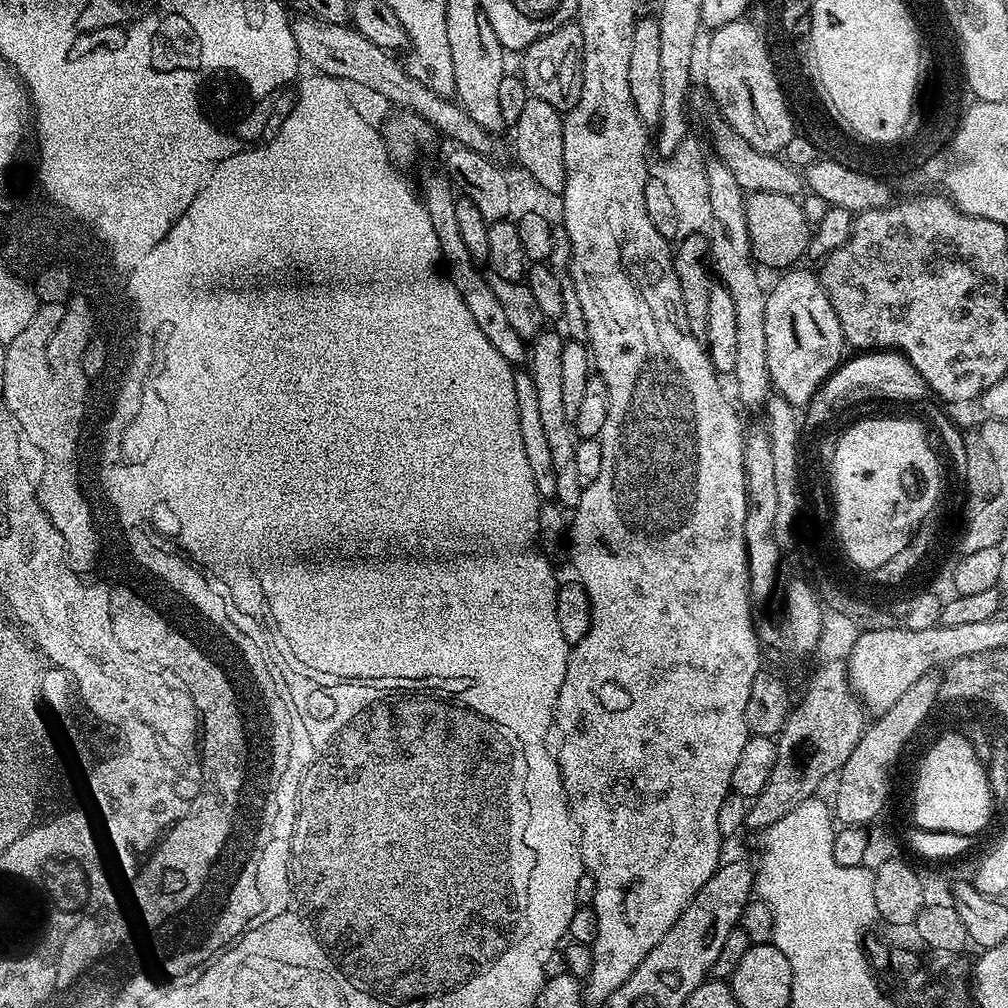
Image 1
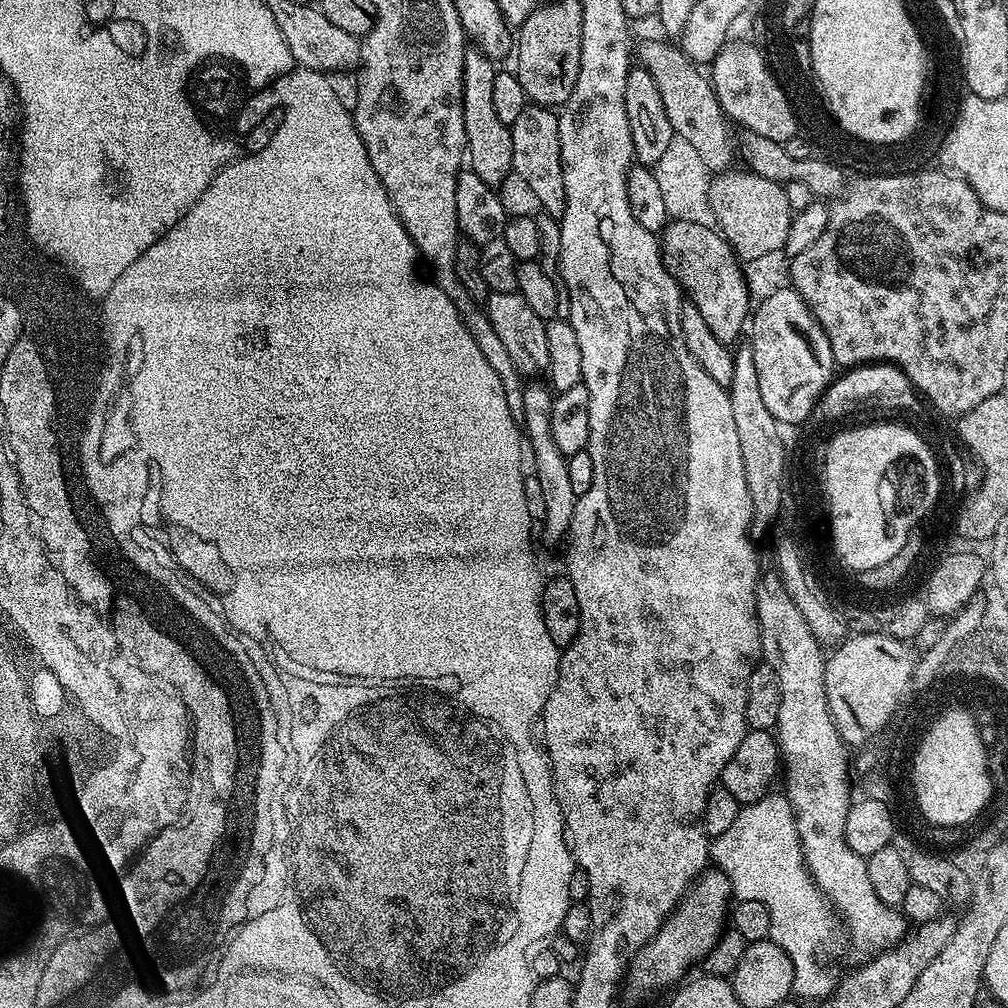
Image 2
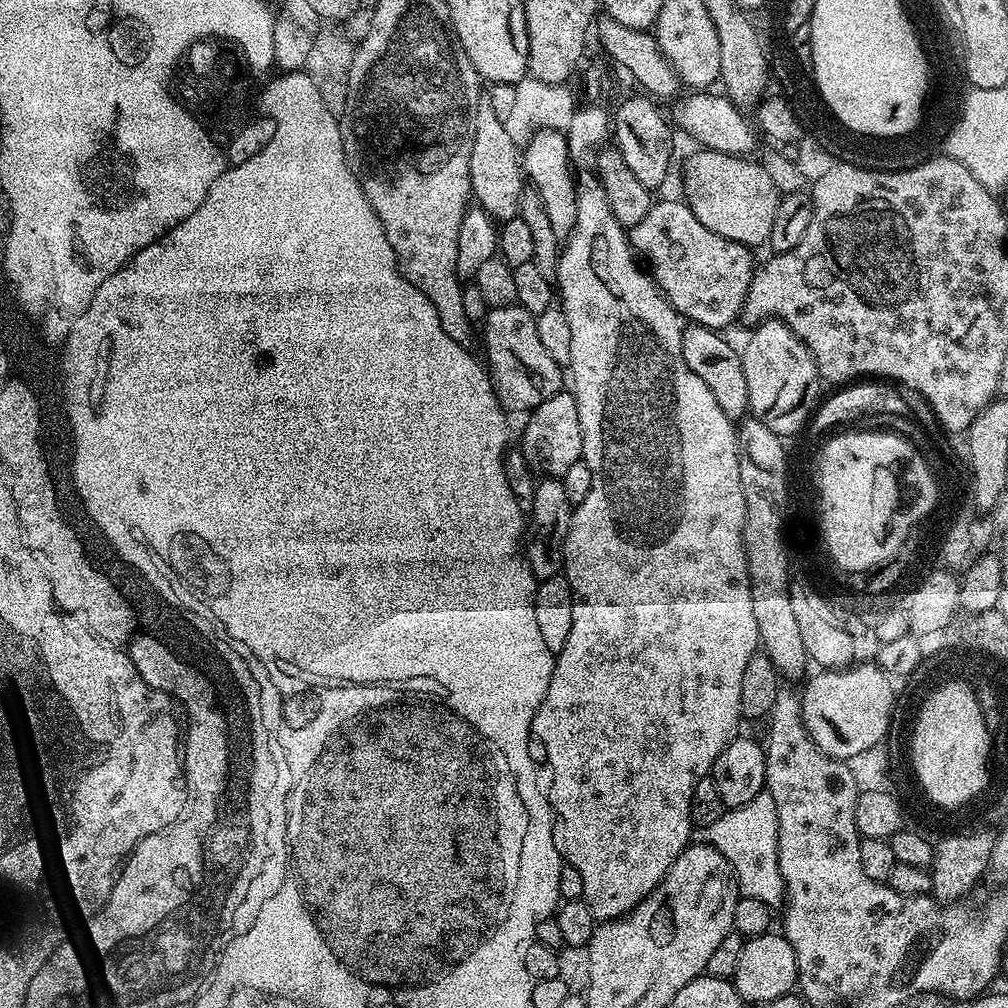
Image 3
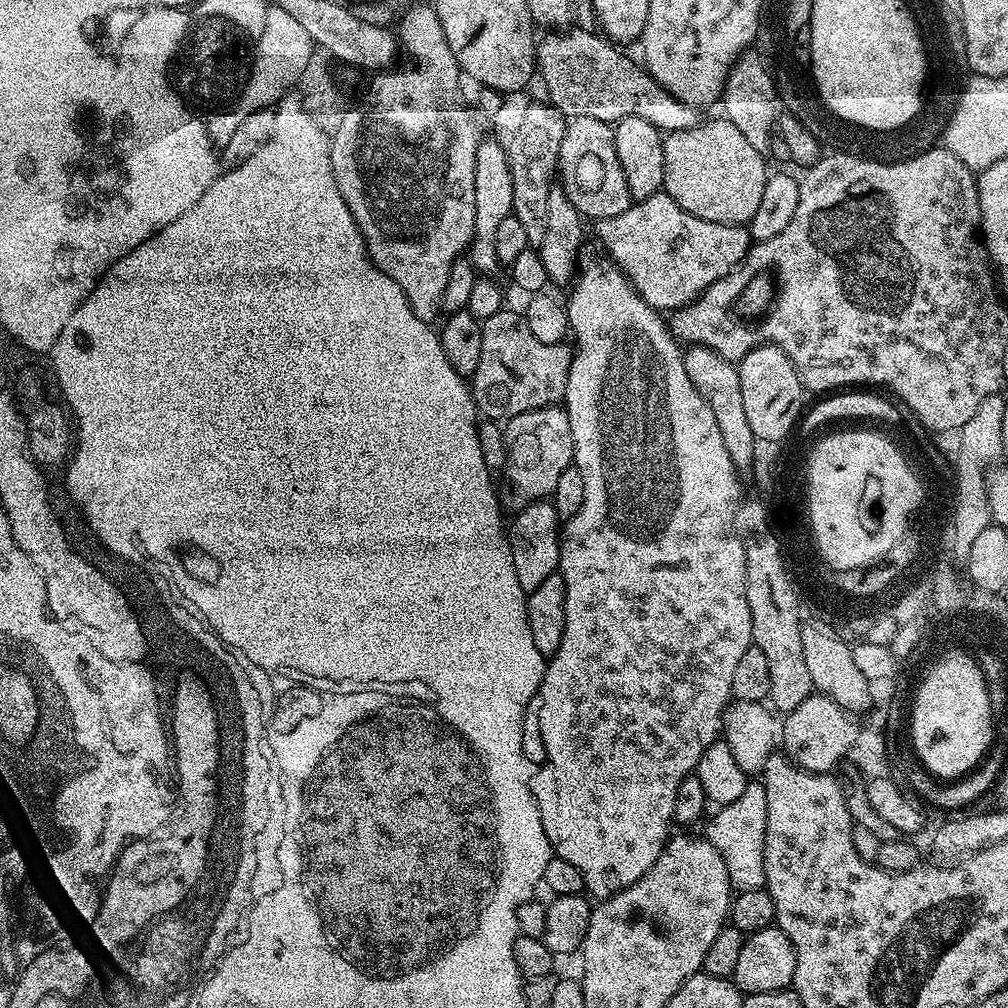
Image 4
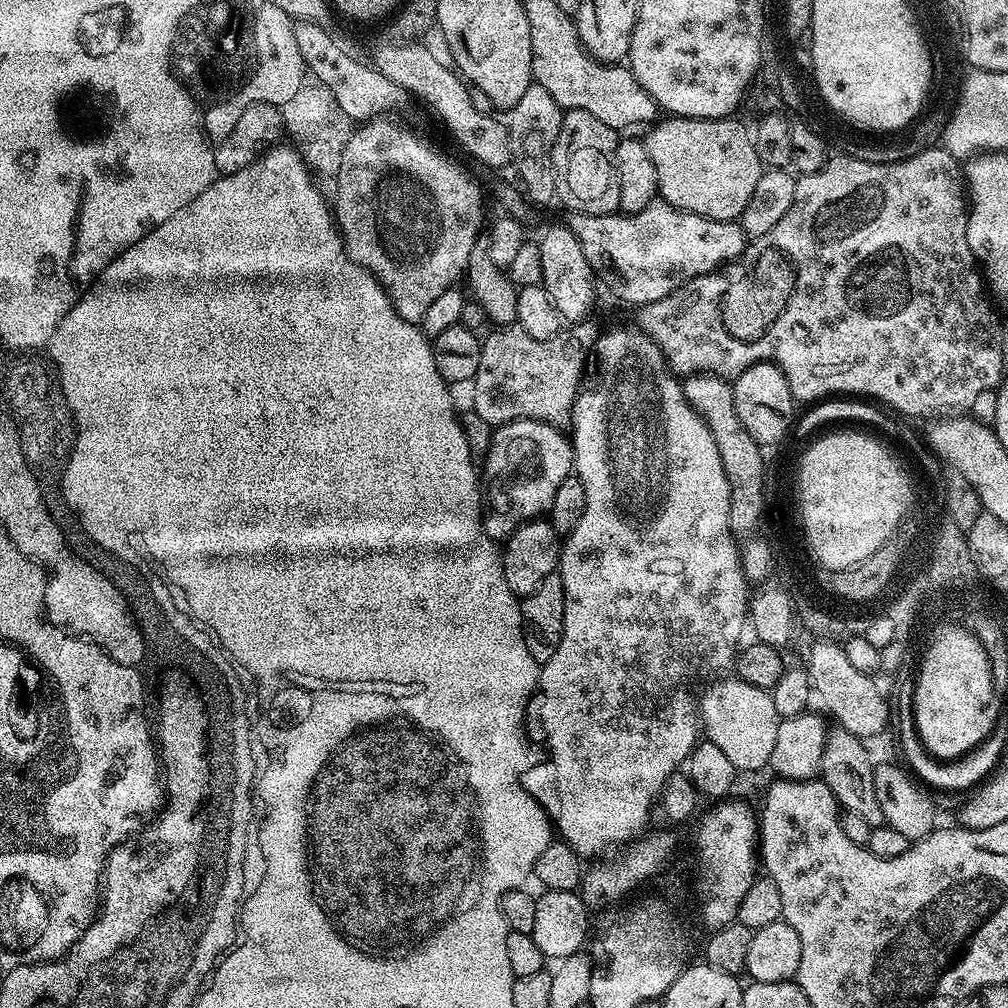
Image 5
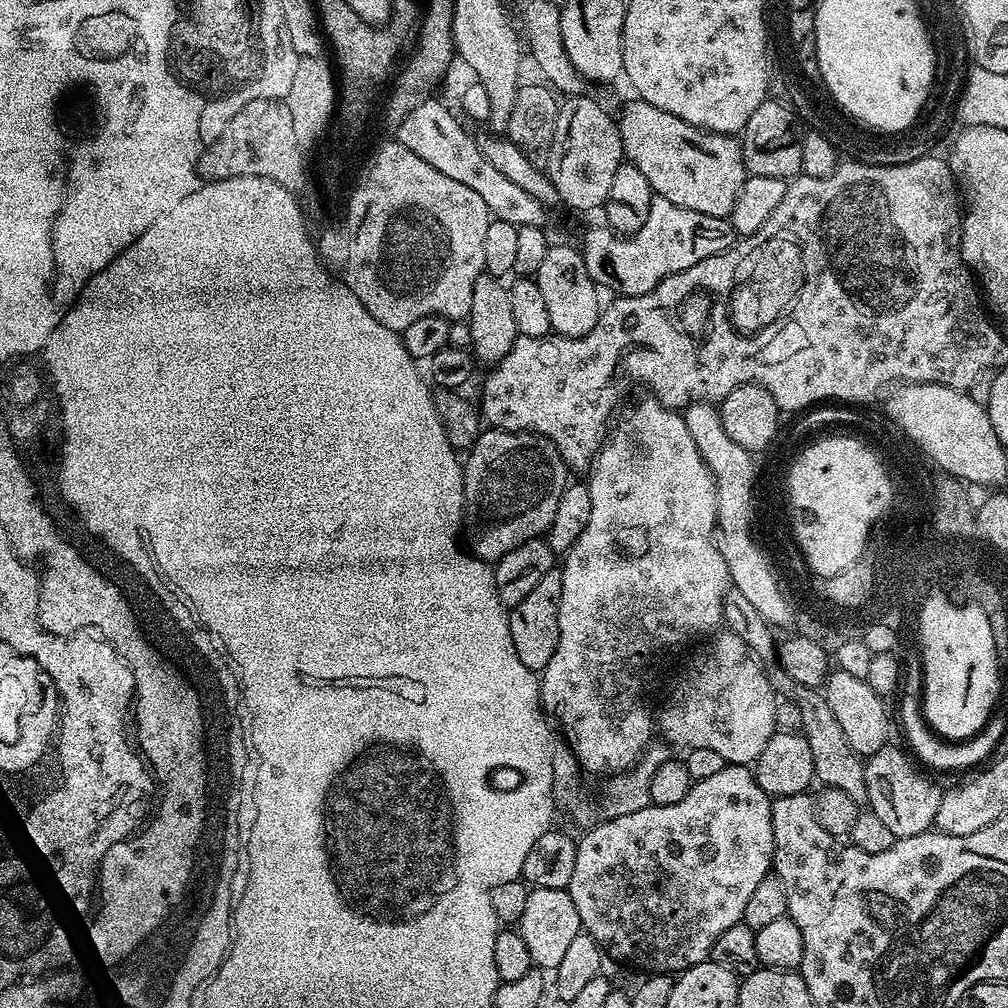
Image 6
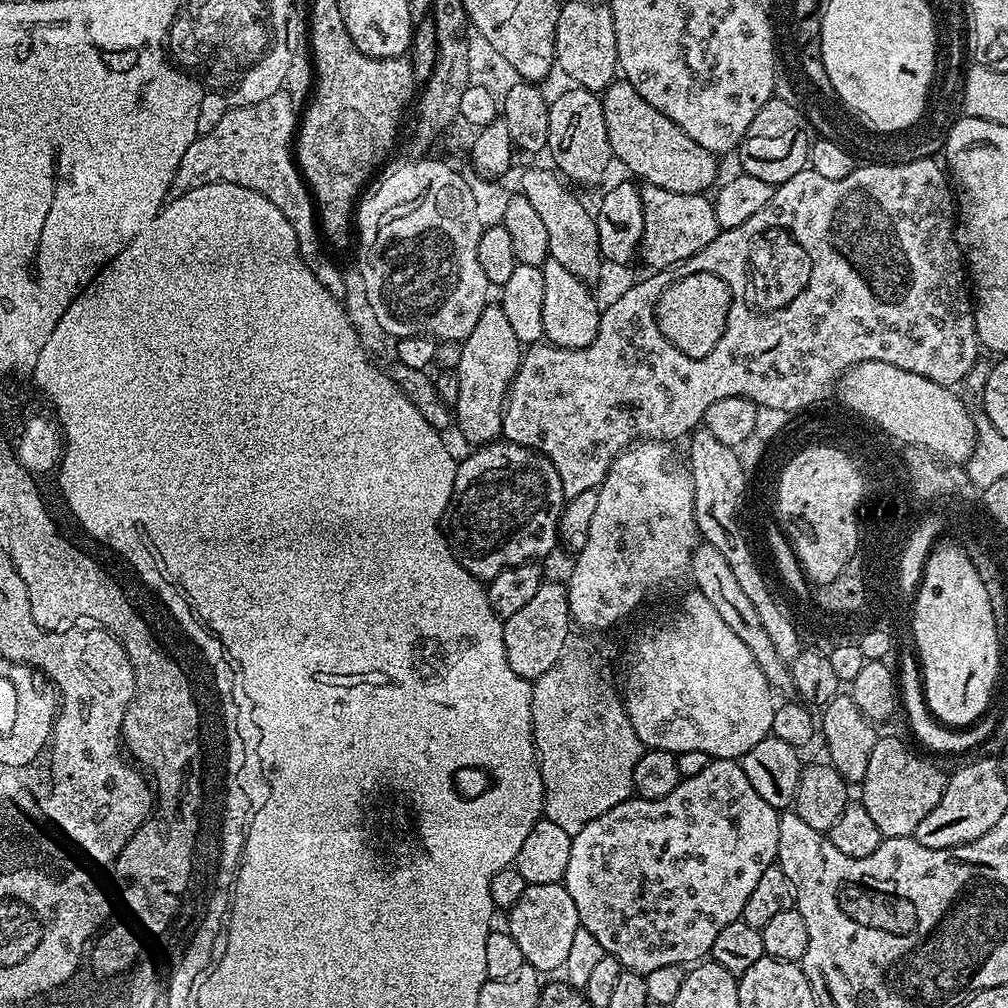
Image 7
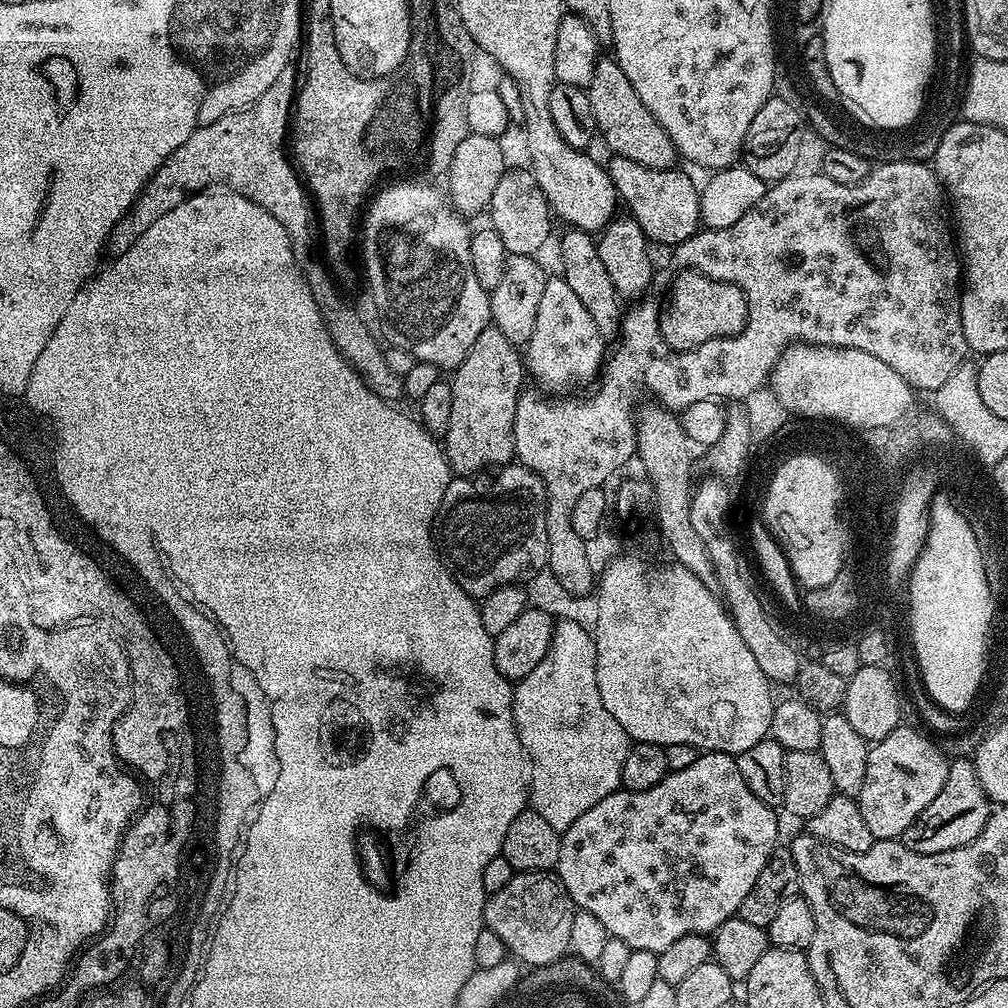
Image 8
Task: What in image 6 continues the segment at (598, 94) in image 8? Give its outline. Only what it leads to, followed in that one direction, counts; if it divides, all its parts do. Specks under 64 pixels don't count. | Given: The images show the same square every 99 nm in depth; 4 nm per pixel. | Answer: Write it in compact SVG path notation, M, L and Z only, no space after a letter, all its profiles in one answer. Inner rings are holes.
M632 98L621 110L620 116L618 112L618 123L624 160L642 170L655 195L666 198L666 202L674 202L674 206L682 206L698 214L731 217L738 190L742 190L746 179L741 141L735 135L723 136L690 126L690 122L682 122L682 118L674 118L674 114L666 114L666 110L658 110L658 106L650 106L650 102L639 98Z

